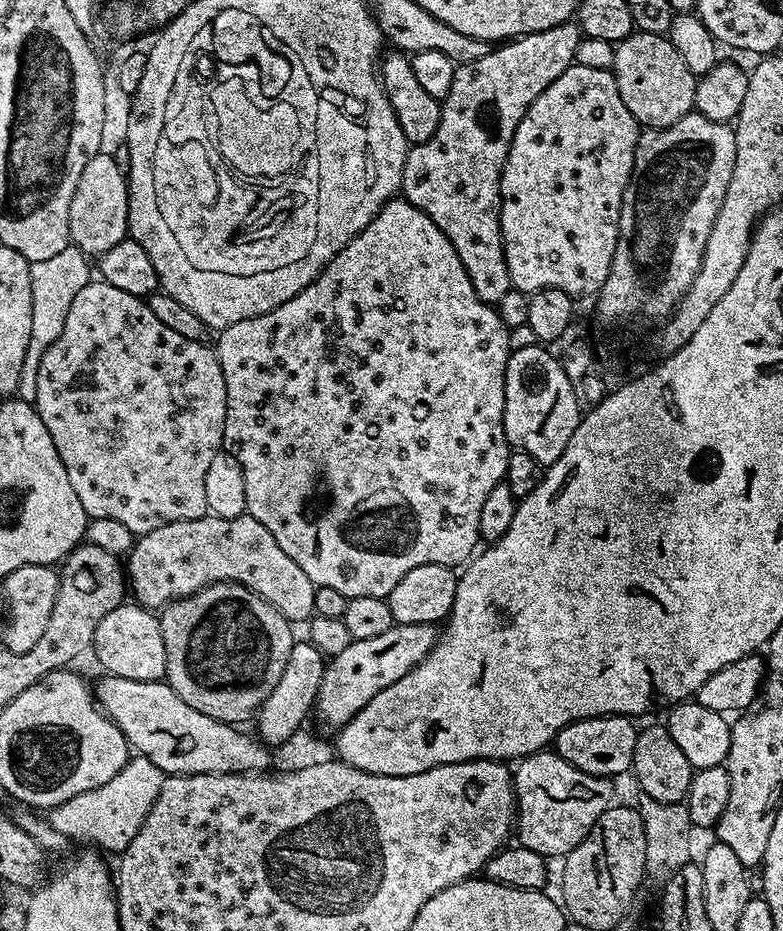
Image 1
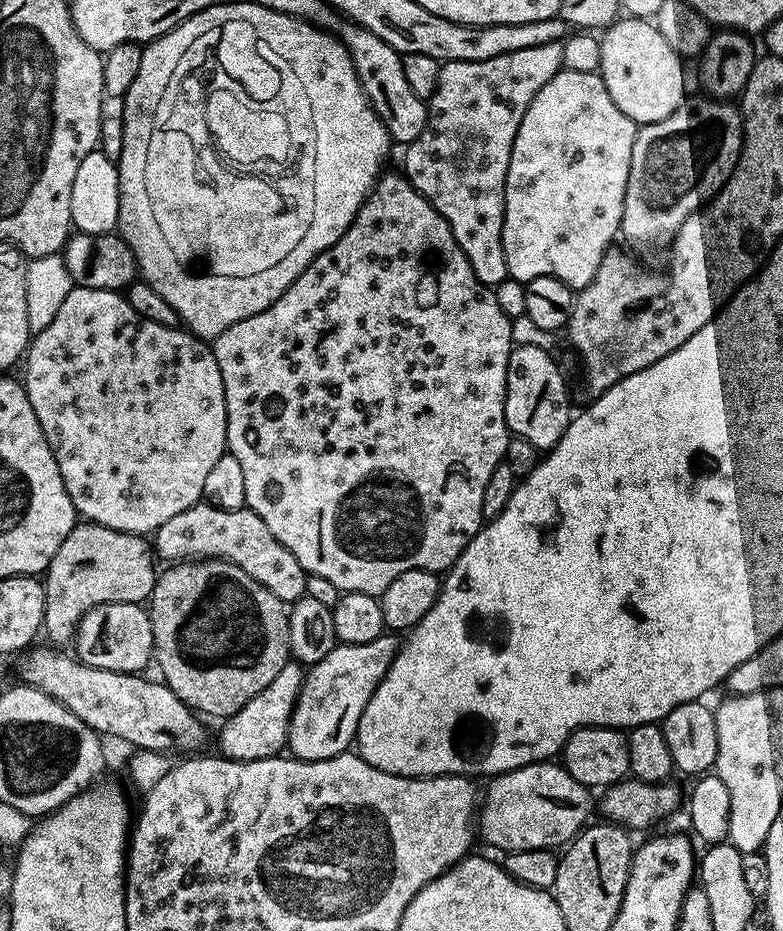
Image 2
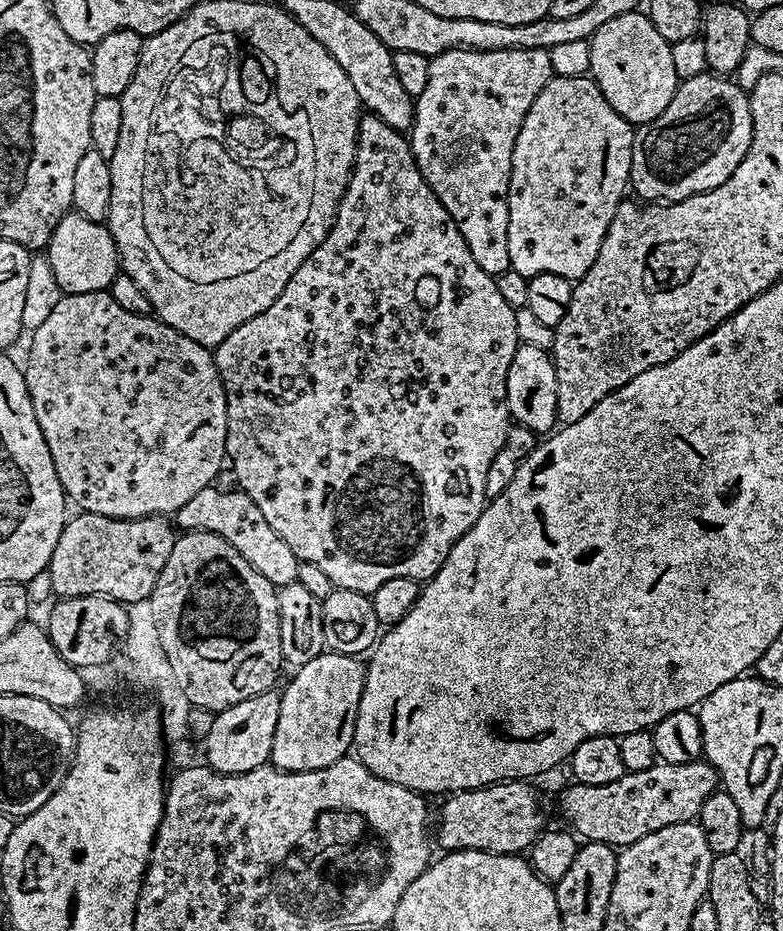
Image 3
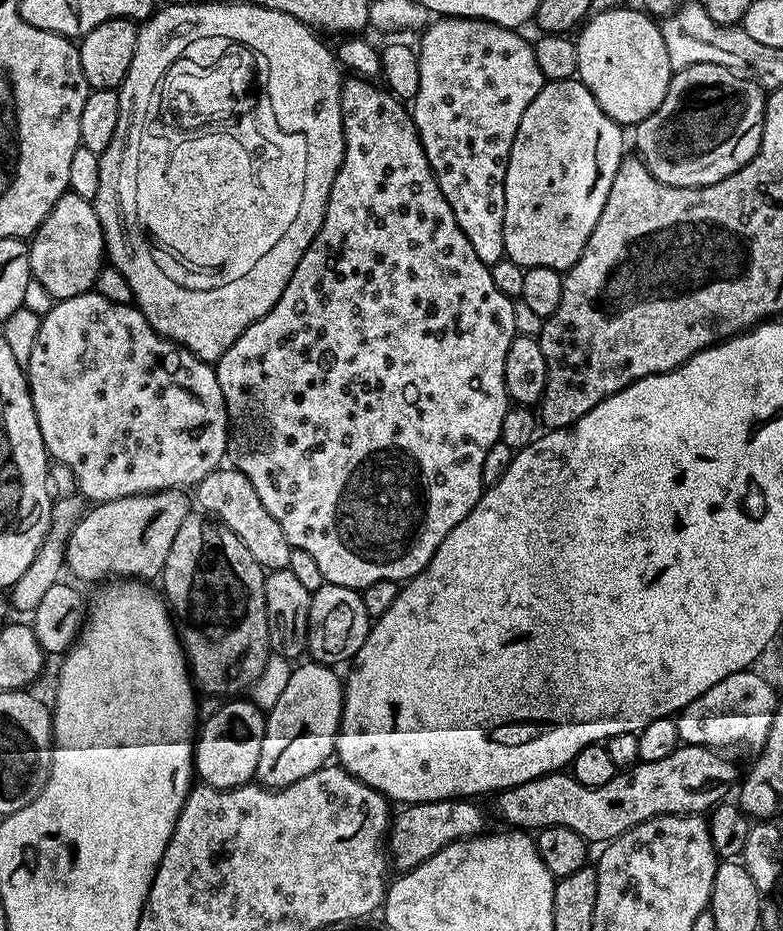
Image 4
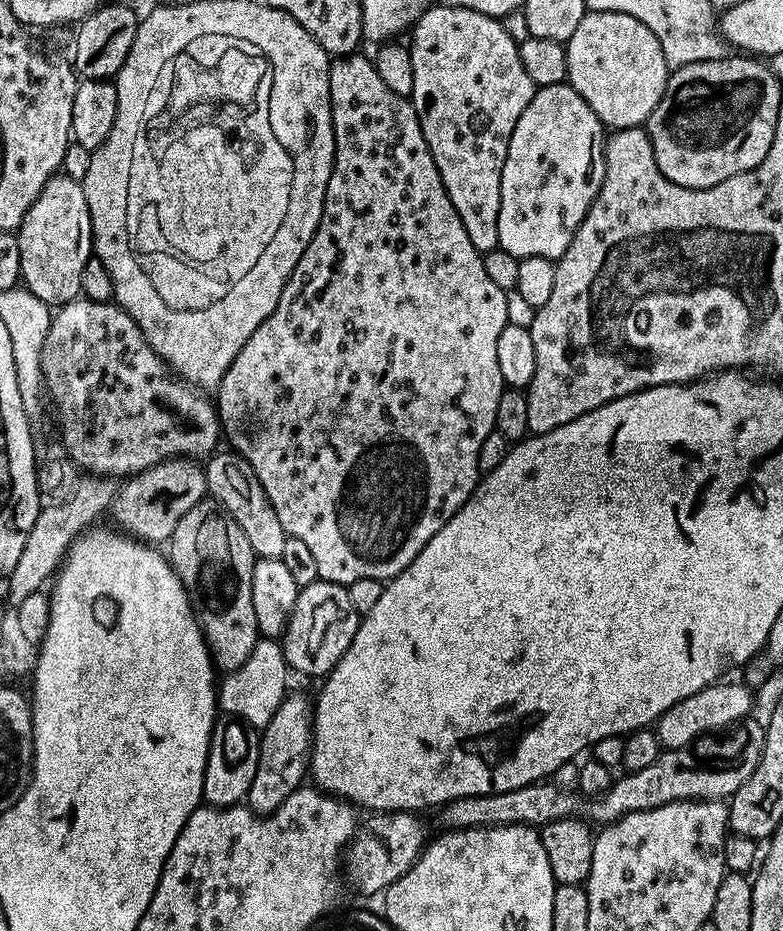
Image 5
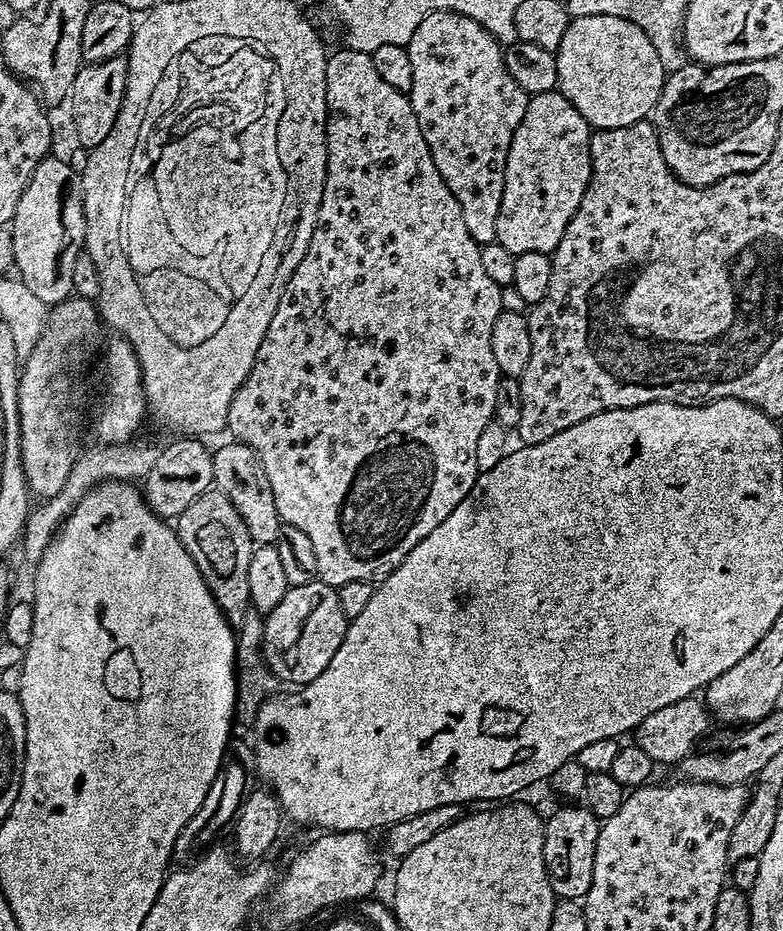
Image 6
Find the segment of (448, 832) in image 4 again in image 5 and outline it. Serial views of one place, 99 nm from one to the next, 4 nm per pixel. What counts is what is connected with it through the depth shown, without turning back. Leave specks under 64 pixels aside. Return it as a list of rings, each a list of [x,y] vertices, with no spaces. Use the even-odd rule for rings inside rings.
[[[382,812],[369,817],[346,849],[346,876],[358,891],[372,896],[383,893],[412,869],[426,847],[426,835],[421,817],[415,812]]]

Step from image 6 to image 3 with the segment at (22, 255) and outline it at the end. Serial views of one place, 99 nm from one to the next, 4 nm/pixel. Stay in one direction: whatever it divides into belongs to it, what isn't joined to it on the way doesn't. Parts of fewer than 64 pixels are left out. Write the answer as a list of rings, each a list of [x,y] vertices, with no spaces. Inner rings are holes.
[[[70,210],[54,226],[46,249],[48,269],[54,274],[61,293],[73,296],[87,292],[102,292],[112,287],[112,279],[120,267],[116,243],[108,232],[107,223],[92,220],[82,213]]]

